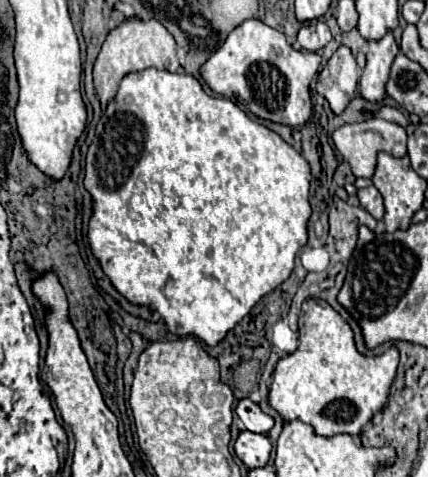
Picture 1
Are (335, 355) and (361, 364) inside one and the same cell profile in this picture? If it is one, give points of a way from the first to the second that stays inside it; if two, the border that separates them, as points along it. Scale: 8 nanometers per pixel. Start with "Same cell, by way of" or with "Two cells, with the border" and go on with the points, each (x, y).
Same cell, by way of (349, 356)

